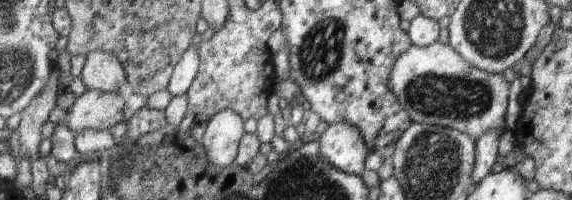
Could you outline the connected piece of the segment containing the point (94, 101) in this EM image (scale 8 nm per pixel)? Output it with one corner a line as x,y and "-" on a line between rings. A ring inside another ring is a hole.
87,89
81,96
76,97
74,104
67,111
66,126
73,132
82,132
83,130
99,131
110,129
118,122
124,120
124,99
118,91
102,92

